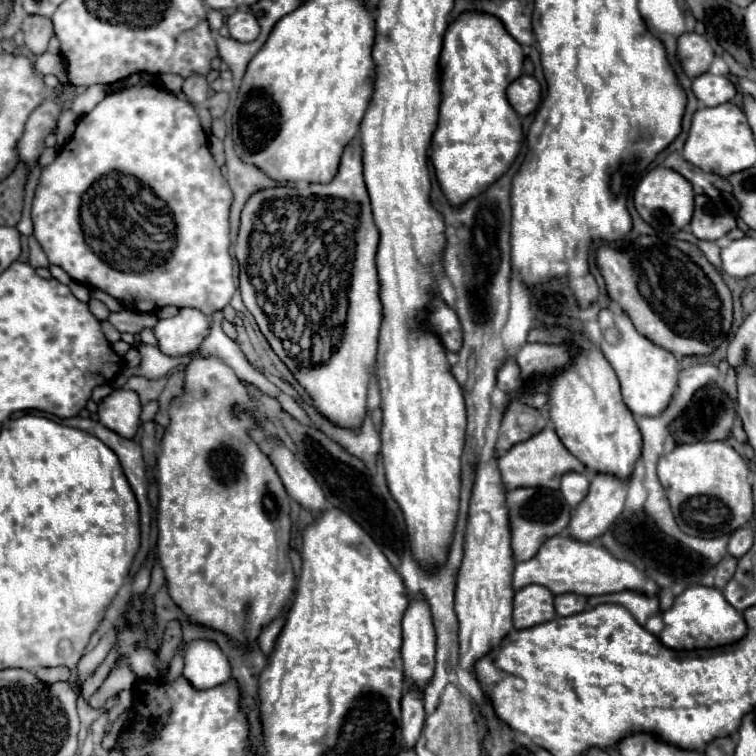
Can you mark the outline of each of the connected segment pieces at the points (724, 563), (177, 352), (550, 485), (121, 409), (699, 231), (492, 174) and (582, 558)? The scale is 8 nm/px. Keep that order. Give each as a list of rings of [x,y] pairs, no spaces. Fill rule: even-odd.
[[[727,555],[727,557],[721,559],[721,563],[715,567],[715,571],[717,571],[717,575],[715,575],[715,587],[717,589],[725,587],[725,583],[733,577],[735,567],[737,567],[737,559],[733,555]]]
[[[185,307],[175,317],[159,319],[153,333],[161,353],[181,357],[199,349],[203,339],[209,335],[209,321],[201,311]]]
[[[545,427],[525,443],[513,445],[505,455],[497,457],[497,467],[501,473],[503,487],[507,491],[517,487],[547,487],[547,489],[559,489],[559,477],[569,471],[585,473],[585,465],[579,463],[575,455],[571,455],[565,445],[559,441],[557,433],[551,427]]]
[[[115,391],[99,405],[99,421],[125,439],[133,439],[139,429],[141,403],[135,391]]]
[[[697,205],[693,221],[691,221],[691,231],[697,239],[707,239],[707,241],[715,241],[725,237],[731,229],[737,227],[735,215],[725,213],[725,215],[711,215],[707,213],[701,205]]]
[[[467,11],[449,25],[439,55],[441,103],[431,139],[431,163],[437,183],[453,207],[481,195],[515,161],[523,133],[505,91],[521,71],[523,49],[497,17]]]
[[[557,535],[553,539],[547,539],[541,545],[541,551],[525,563],[517,563],[513,571],[513,589],[519,591],[527,585],[543,585],[553,591],[553,595],[561,593],[577,593],[577,595],[605,595],[615,593],[623,589],[641,591],[647,595],[659,593],[657,583],[647,577],[639,567],[635,567],[631,561],[617,559],[611,555],[603,545],[595,543],[581,543],[577,539],[571,539],[569,535]]]

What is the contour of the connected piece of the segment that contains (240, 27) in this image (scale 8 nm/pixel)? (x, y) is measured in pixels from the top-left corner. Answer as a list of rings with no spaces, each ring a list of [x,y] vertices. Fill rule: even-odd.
[[[235,11],[227,21],[229,33],[237,41],[253,41],[259,35],[259,23],[251,11]]]

